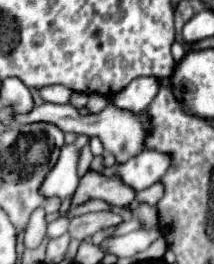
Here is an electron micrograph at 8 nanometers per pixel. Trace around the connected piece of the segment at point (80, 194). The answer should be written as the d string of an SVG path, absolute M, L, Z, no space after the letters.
M88 169L78 183L70 211L90 199L102 199L116 207L128 207L136 199L136 189L126 185L120 177L108 177L94 169Z

